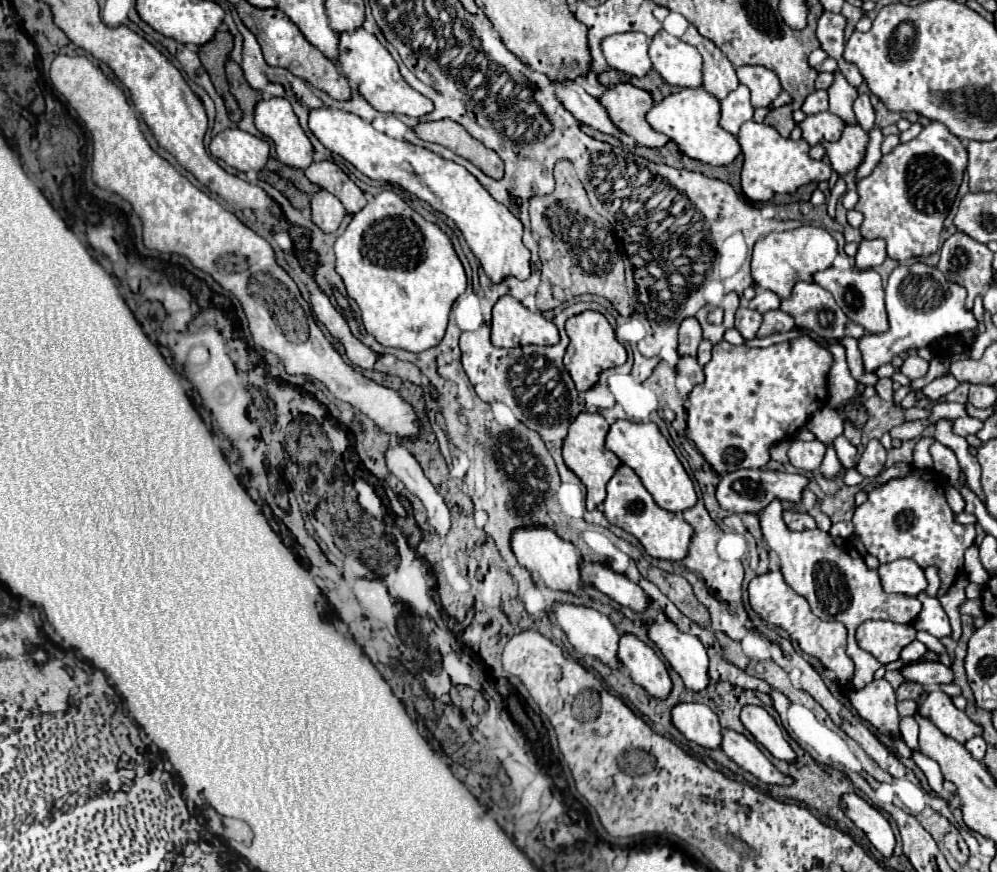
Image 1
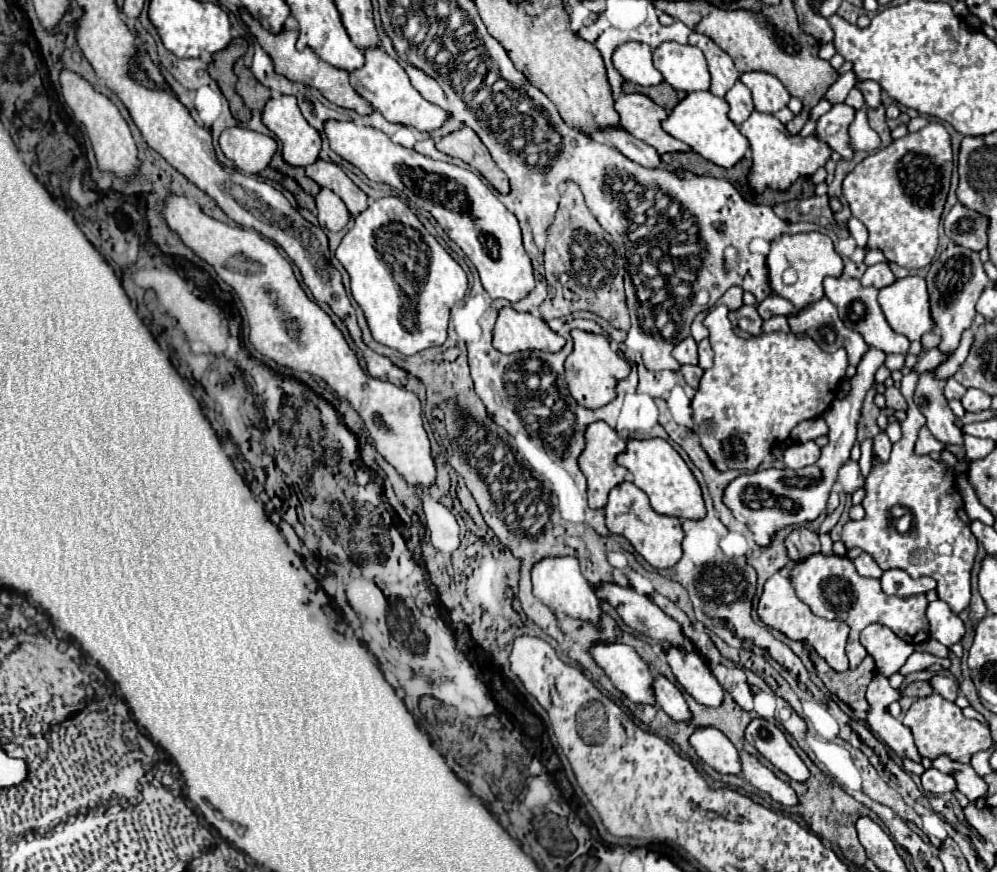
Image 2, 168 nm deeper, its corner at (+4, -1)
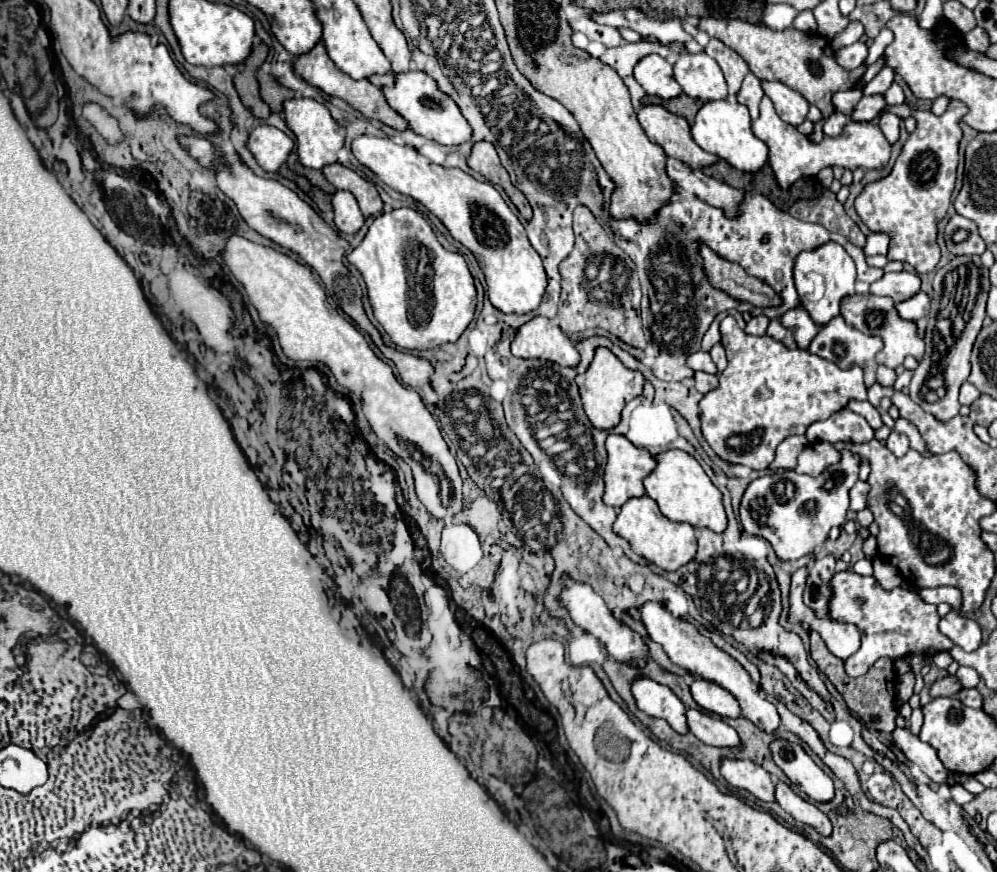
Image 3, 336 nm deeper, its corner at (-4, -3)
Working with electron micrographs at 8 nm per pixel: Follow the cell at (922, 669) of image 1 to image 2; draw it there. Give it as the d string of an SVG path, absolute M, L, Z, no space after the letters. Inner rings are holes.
M935 675L935 677L929 679L929 683L931 683L931 687L933 687L935 693L939 693L941 697L945 697L945 699L949 699L949 701L955 701L957 691L959 691L955 679L945 677L945 675Z

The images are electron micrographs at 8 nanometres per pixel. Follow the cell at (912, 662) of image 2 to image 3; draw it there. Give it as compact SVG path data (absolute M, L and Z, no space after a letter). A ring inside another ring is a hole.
M960 666L957 670L957 676L964 688L975 688L979 682L978 673L970 667Z

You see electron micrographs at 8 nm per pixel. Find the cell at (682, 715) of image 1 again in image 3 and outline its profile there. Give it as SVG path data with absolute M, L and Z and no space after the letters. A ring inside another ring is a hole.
M725 759L721 761L721 775L725 781L737 789L745 789L761 801L775 801L775 781L773 777L759 765L741 759Z

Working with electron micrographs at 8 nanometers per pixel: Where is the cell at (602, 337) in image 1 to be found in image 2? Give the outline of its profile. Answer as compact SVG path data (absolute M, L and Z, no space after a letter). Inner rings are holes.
M573 329L571 337L573 351L565 361L565 381L569 385L569 391L575 397L575 401L579 401L579 405L583 407L603 407L615 399L615 385L619 379L629 375L631 365L611 349L609 339L603 335Z

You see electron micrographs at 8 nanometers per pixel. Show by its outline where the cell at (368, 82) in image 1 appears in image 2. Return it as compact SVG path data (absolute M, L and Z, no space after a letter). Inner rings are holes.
M379 47L363 49L363 57L365 57L363 67L349 73L351 85L387 121L411 125L419 131L433 131L433 129L439 129L443 125L443 121L447 119L447 113L441 107L437 107L437 105L433 105L421 97L421 93L409 83L409 77L403 71L403 67L393 57L389 57Z

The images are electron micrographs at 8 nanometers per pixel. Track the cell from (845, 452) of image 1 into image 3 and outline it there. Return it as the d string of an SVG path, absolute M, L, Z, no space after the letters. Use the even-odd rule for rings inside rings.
M857 481L855 487L851 489L851 511L863 511L865 509L865 501L867 501L867 493L869 487L865 481Z

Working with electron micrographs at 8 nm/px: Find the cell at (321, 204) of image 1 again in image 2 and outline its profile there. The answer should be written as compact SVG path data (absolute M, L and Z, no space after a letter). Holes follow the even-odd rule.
M321 189L315 197L317 201L317 219L319 225L327 231L341 231L349 221L349 211L345 203L329 189Z

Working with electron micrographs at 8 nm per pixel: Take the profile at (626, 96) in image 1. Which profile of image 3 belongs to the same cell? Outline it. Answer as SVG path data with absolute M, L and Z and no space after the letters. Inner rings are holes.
M645 105L639 113L639 123L645 129L651 143L663 147L663 151L679 159L689 167L709 167L717 163L719 157L703 151L691 137L691 127L683 117L669 113L661 105Z

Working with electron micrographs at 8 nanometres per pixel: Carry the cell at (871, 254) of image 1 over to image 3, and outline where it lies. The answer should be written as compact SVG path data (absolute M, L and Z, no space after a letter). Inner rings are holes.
M901 271L901 273L885 273L879 281L871 285L873 295L885 295L891 297L895 303L907 301L913 295L921 291L921 279L919 275Z

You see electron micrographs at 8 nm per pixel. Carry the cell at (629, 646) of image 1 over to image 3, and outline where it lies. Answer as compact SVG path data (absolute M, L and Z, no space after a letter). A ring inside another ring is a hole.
M687 709L687 721L689 721L691 733L707 745L713 745L713 747L737 747L737 745L741 745L737 731L721 719L711 719L711 717L703 715L701 711Z

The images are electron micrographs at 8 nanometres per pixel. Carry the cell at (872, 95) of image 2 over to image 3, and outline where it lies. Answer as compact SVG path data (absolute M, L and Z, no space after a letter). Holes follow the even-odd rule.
M887 113L887 115L881 117L879 127L881 127L881 131L885 133L885 137L887 137L887 141L891 145L897 143L897 139L899 139L899 123L901 123L901 119L895 117L895 115L891 115L891 113Z

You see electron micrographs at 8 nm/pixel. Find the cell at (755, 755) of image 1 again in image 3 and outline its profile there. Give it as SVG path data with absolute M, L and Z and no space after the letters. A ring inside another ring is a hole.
M777 781L777 789L775 789L775 797L777 803L799 823L805 823L809 827L813 827L819 835L829 837L831 835L831 821L827 819L825 813L821 813L813 803L805 801L803 797L799 797L789 785L779 783Z

